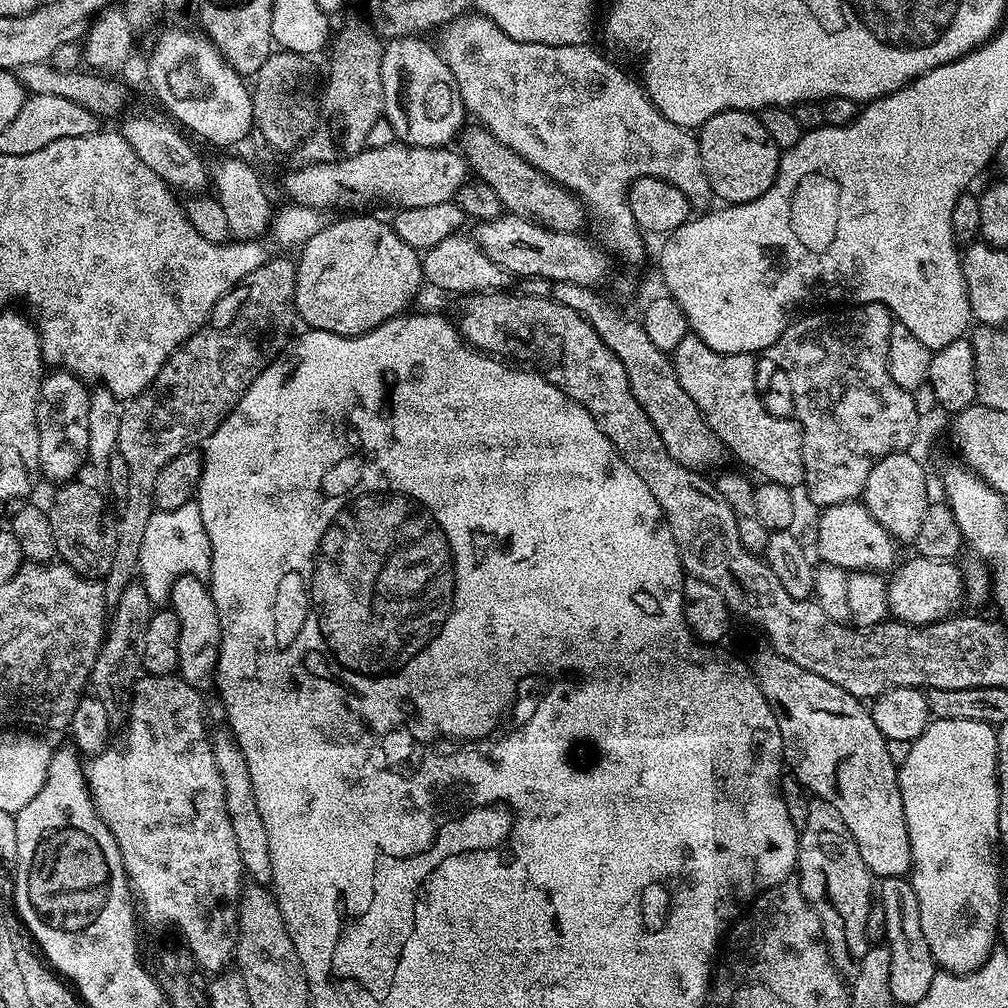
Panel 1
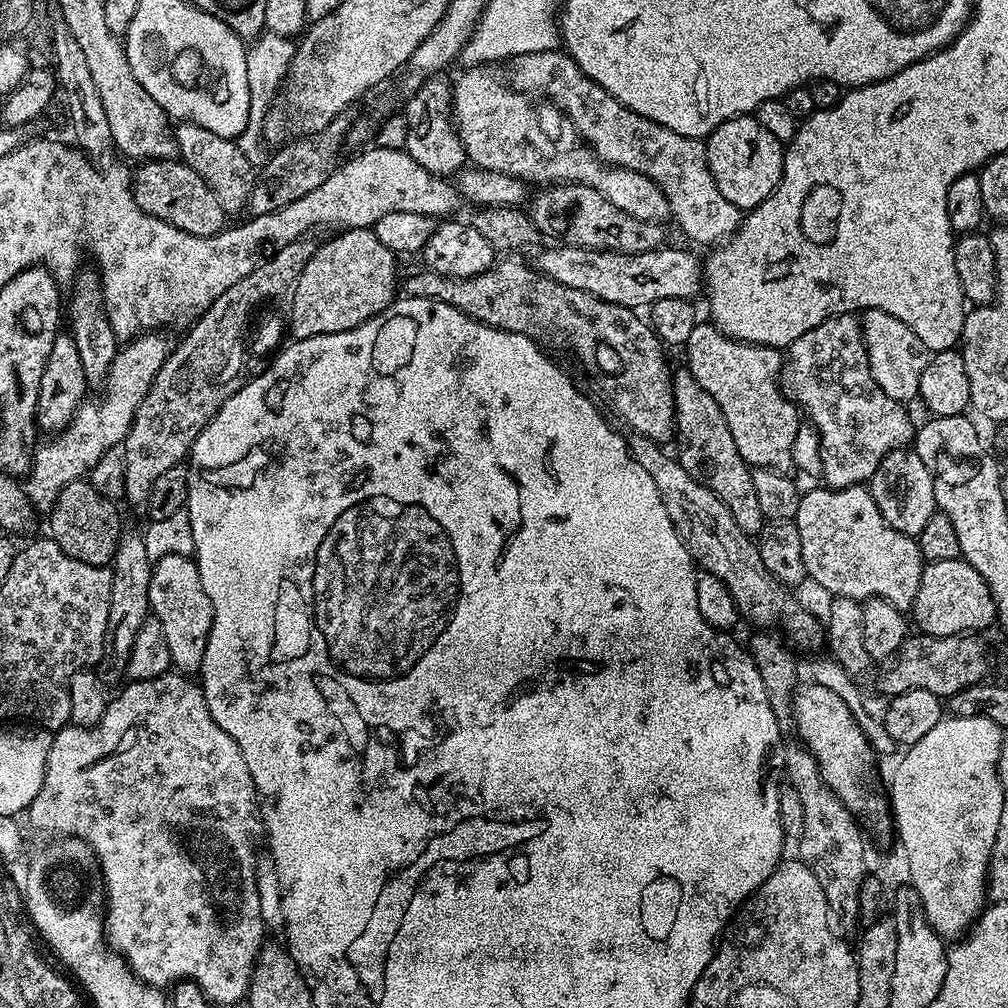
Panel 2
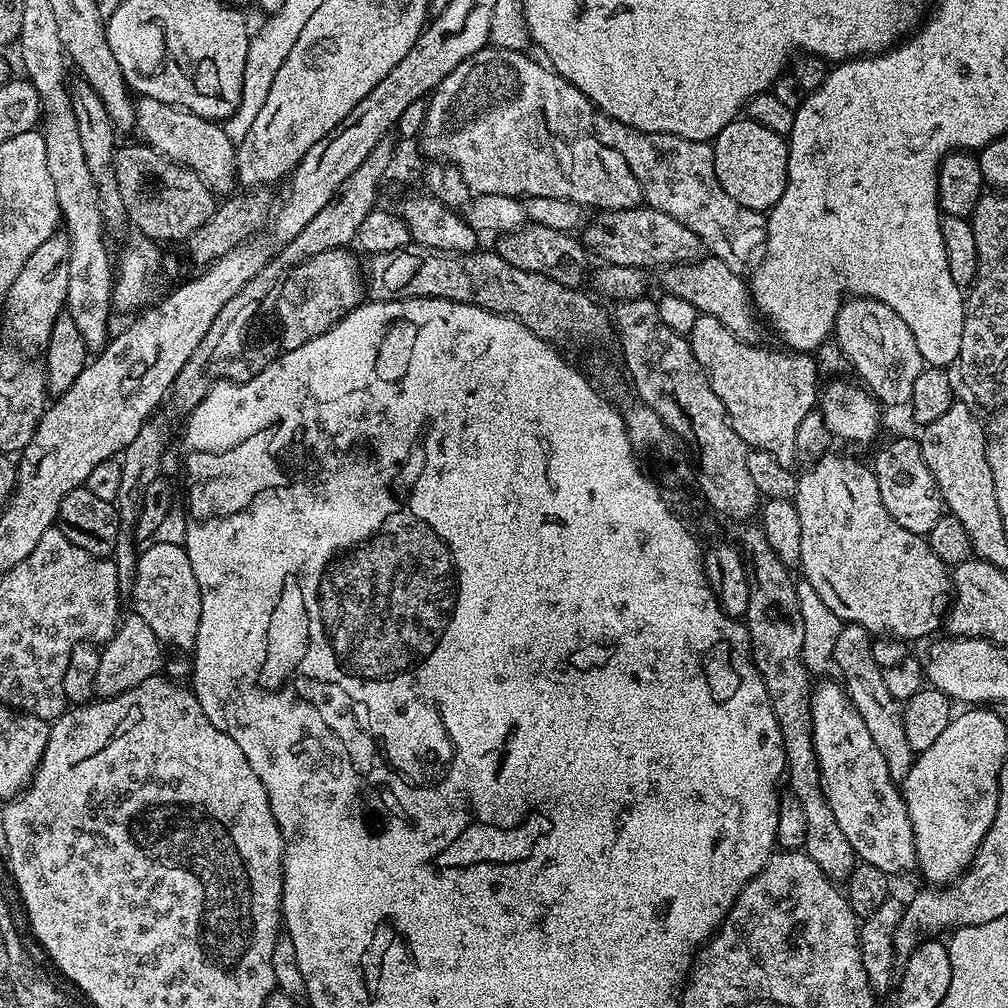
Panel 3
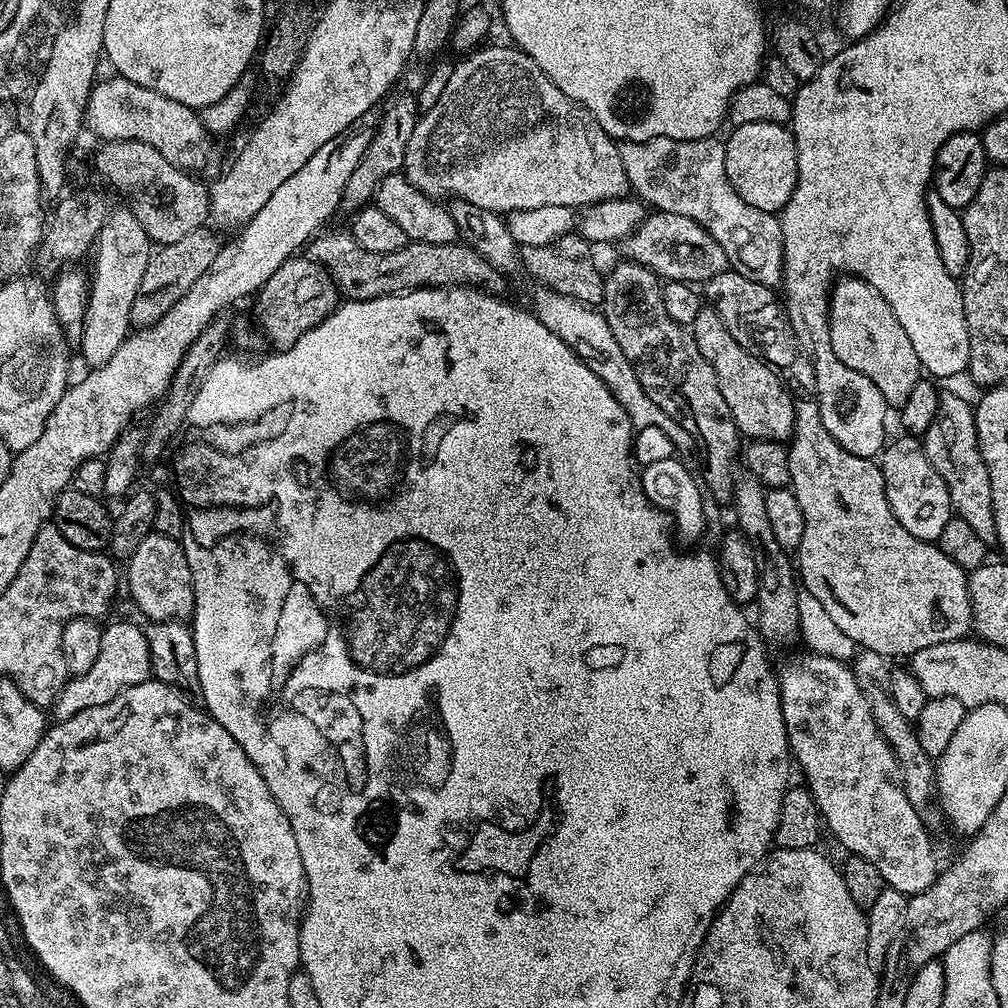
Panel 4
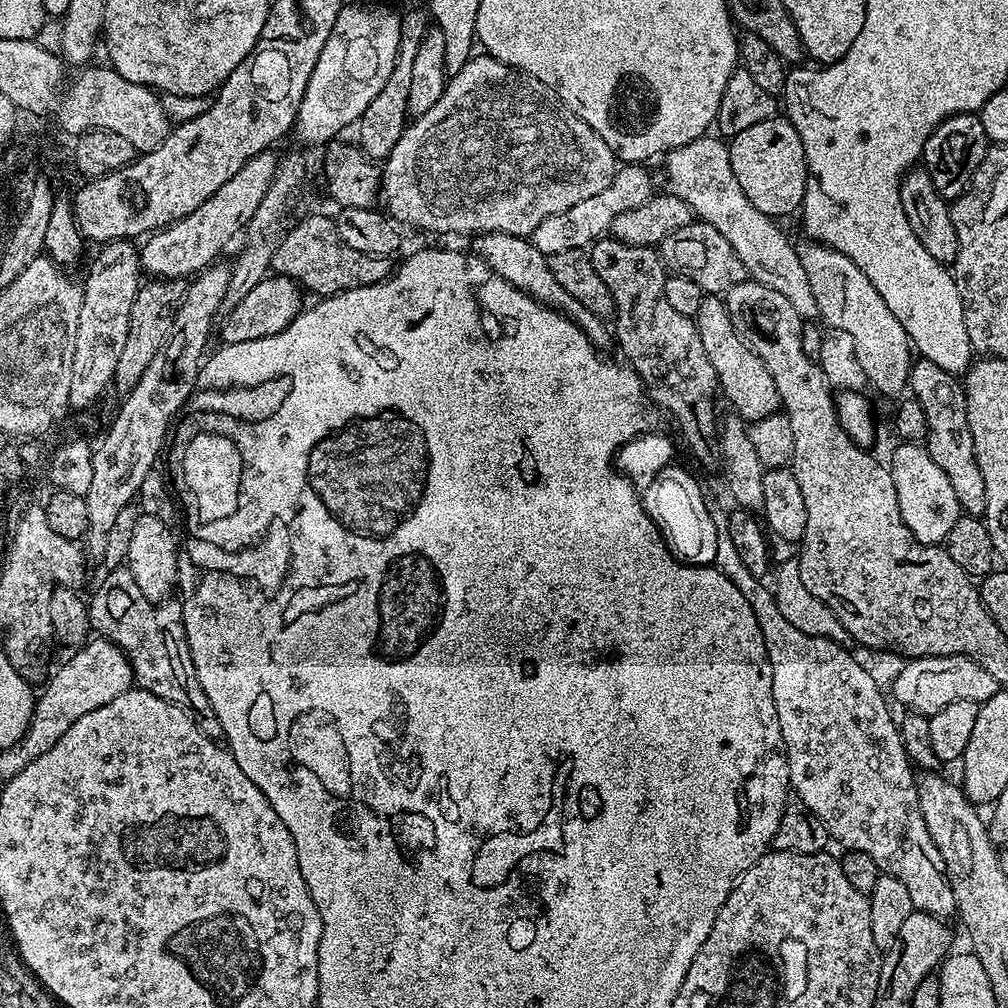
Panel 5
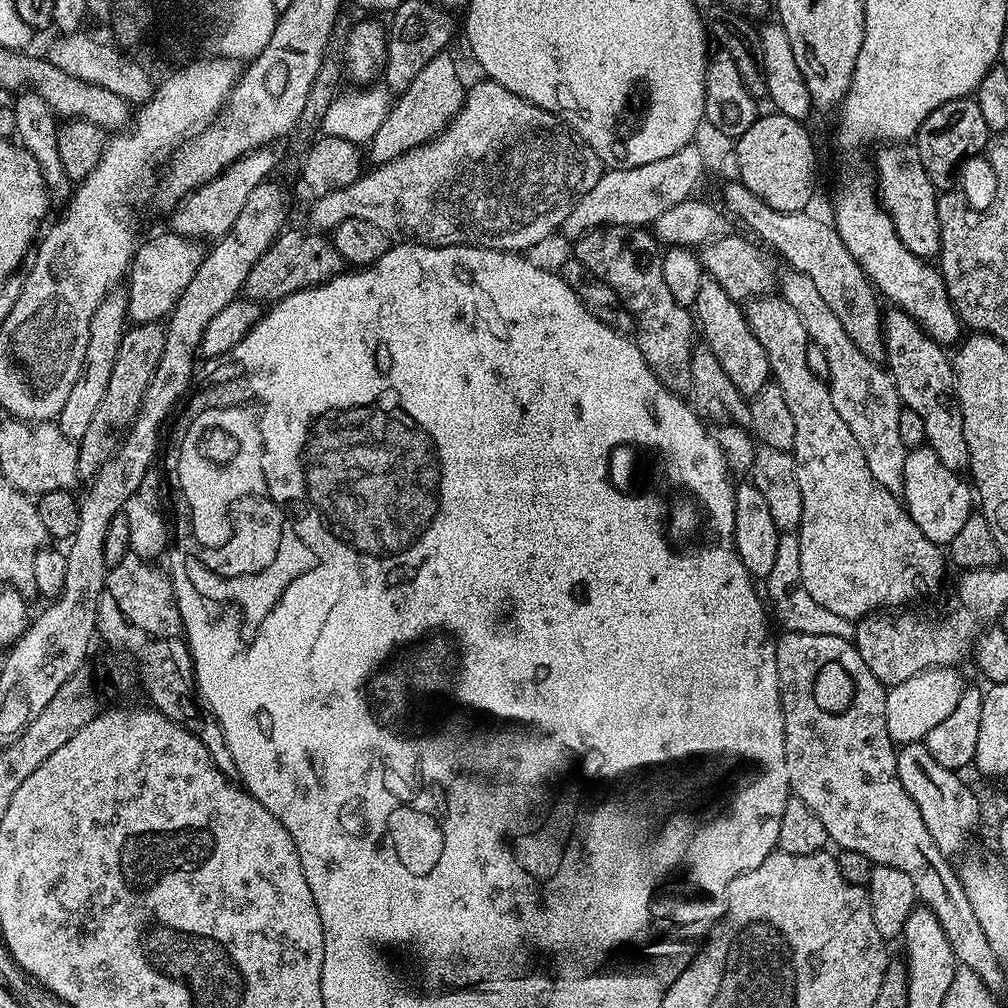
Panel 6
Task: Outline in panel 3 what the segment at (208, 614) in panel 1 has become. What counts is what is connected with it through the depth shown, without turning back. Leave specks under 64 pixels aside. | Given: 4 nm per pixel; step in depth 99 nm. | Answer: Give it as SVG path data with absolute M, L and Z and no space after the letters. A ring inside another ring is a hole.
M152 542L136 557L136 576L132 579L130 595L135 615L141 616L154 630L161 645L172 648L195 649L198 622L202 618L202 598L194 566L190 566L188 551L181 545Z

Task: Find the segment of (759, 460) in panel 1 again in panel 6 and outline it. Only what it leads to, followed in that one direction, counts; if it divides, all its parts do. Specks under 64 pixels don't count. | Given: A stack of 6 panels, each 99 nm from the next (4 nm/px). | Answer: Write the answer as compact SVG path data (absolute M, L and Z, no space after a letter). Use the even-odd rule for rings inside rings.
M706 278L698 286L698 298L694 305L694 320L698 332L704 335L703 343L712 351L714 358L722 365L722 370L738 386L738 390L746 398L756 396L770 382L772 367L766 358L766 350L762 350L762 342L754 338L754 330L750 330L750 322L746 322L741 301L730 298L722 286L711 278Z

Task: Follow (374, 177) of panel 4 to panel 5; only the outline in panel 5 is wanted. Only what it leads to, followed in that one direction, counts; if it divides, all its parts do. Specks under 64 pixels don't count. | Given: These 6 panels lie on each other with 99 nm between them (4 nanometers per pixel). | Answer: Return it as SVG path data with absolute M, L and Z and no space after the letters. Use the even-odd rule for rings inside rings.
M427 11L404 12L400 17L400 37L398 38L398 58L394 62L394 70L390 70L390 78L386 78L386 86L378 90L374 102L366 106L366 110L360 116L358 129L360 128L360 140L358 146L365 156L373 162L383 162L394 146L398 146L398 138L402 138L404 129L410 123L408 115L408 103L410 102L410 81L414 58L418 54L418 46L422 46L422 38L426 38L430 27L430 17Z

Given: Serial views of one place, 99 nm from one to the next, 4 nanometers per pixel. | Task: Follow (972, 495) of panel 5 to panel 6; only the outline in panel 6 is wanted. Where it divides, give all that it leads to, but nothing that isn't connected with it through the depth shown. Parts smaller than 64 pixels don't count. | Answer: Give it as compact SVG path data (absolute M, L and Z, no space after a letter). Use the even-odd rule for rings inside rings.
M889 307L882 319L886 371L898 390L901 405L922 418L927 447L932 448L950 470L963 473L968 468L970 450L962 430L962 410L956 397L956 375L952 372L949 353L944 353L947 351L941 344L929 338L921 324L901 308Z

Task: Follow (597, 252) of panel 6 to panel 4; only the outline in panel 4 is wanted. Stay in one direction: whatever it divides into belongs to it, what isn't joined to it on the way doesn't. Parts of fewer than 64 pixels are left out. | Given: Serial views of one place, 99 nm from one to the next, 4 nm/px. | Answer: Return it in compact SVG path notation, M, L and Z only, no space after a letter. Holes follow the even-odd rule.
M617 260L603 277L602 313L610 331L631 362L645 394L693 436L702 462L704 460L702 484L707 495L731 501L736 494L736 464L738 468L742 437L736 430L730 406L726 406L726 398L722 398L722 390L718 390L714 366L702 358L702 350L698 350L691 331L666 314L662 284L656 273L633 260Z

